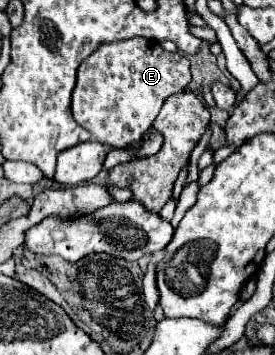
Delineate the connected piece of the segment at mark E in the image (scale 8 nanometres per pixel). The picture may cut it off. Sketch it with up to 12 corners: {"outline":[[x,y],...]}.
{"outline":[[144,37],[78,67],[72,115],[126,149],[190,83]]}

